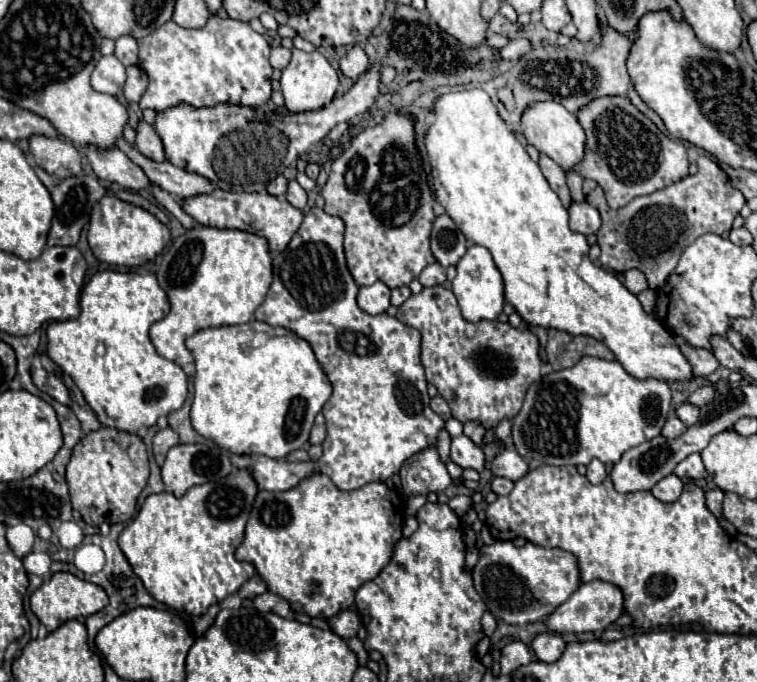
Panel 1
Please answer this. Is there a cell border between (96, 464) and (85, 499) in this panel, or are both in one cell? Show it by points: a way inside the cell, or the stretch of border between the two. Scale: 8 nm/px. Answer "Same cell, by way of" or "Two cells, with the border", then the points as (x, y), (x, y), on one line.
Same cell, by way of (82, 480)

